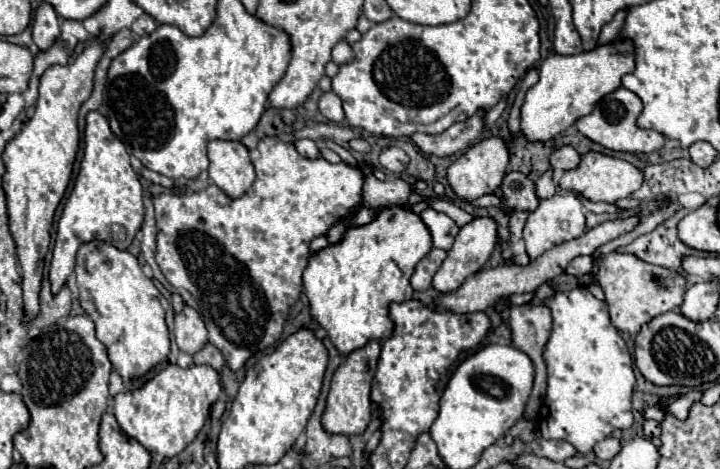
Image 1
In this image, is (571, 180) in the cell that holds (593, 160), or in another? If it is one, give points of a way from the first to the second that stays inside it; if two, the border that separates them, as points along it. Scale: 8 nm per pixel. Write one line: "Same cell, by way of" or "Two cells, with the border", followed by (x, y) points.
Same cell, by way of (583, 169)

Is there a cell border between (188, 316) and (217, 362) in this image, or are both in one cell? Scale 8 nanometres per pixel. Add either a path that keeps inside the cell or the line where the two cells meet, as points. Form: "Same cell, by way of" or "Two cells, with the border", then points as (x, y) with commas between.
Two cells, with the border (193, 356), (196, 353), (199, 353), (209, 342)

